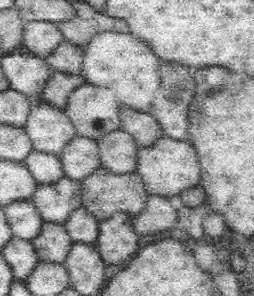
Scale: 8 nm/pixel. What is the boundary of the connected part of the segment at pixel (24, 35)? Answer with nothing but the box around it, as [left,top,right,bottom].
[20,21,62,58]

